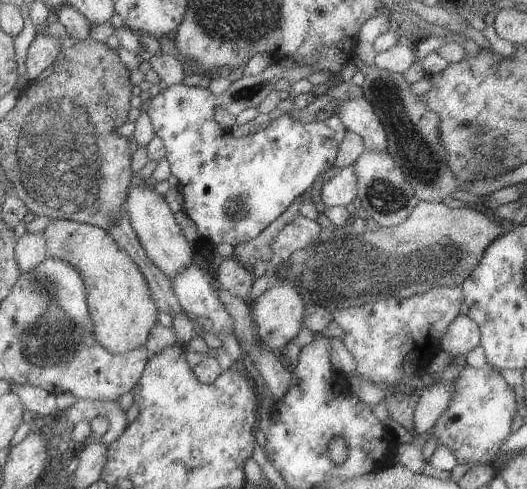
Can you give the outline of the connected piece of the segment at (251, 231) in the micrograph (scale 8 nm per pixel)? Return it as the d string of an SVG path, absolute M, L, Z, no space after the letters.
M180 82L167 86L150 101L148 116L152 120L155 136L164 142L166 160L171 173L178 178L178 189L183 195L181 210L192 219L199 235L212 240L214 244L246 244L256 238L271 222L288 210L296 197L307 193L316 178L334 165L340 142L346 136L347 128L340 118L330 118L312 124L302 124L294 120L290 113L276 118L266 128L246 136L236 138L230 130L223 130L214 118L217 97L209 88L188 86Z

